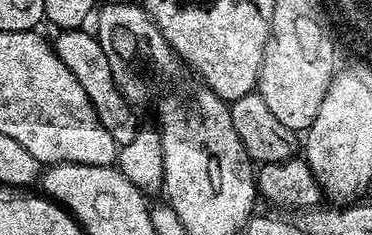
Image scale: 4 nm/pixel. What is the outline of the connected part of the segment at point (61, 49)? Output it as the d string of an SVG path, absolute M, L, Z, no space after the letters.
M64 30L57 36L60 37L54 40L54 47L58 58L62 58L66 70L70 70L70 74L78 78L82 90L86 90L86 98L90 98L90 106L94 106L98 122L106 126L110 138L114 138L116 145L131 142L138 127L136 116L132 113L133 105L116 89L116 83L110 74L110 62L106 62L106 53L102 51L102 46L97 42L95 35L88 30Z

